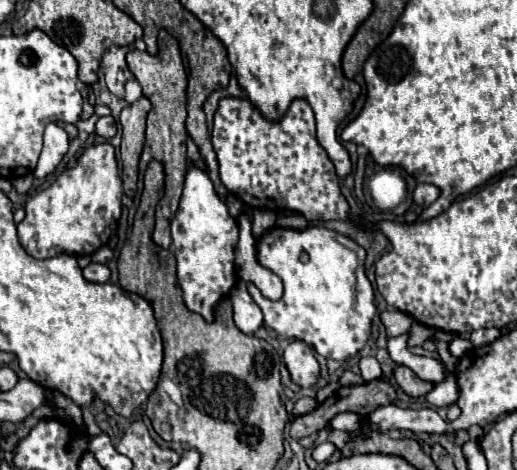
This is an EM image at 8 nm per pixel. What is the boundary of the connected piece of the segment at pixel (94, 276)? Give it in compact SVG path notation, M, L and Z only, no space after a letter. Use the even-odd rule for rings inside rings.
M91 262L89 266L83 268L83 276L89 280L89 282L109 282L109 268L105 264L95 264Z

